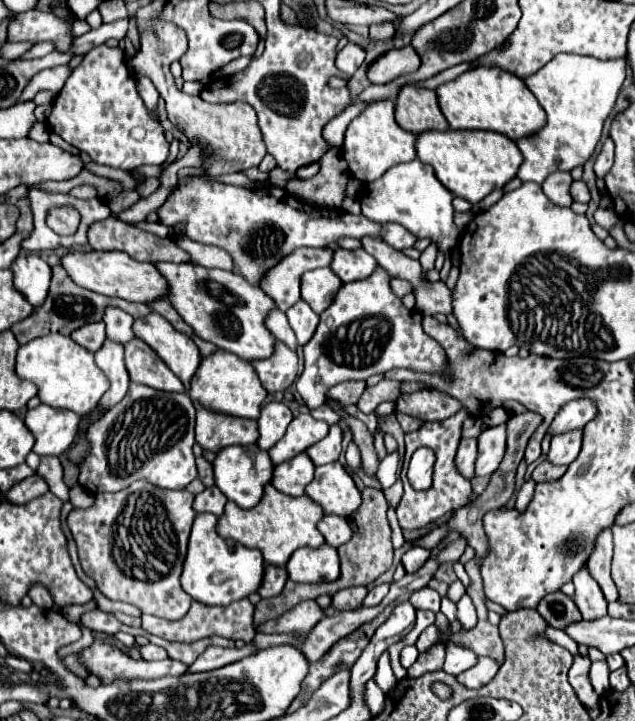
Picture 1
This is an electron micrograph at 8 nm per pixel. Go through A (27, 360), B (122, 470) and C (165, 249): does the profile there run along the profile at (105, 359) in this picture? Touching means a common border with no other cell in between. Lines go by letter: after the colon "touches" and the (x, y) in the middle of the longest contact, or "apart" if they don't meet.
A: touches (104, 376)
B: touches (120, 399)
C: apart

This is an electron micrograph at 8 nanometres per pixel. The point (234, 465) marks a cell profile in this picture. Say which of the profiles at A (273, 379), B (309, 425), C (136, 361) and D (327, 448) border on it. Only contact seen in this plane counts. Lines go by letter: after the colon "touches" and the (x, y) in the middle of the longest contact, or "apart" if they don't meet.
A: apart
B: touches (270, 458)
C: apart
D: apart

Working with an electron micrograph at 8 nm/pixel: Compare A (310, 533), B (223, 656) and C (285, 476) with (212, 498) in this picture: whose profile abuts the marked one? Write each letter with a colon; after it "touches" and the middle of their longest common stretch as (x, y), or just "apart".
A: touches (224, 509)
B: apart
C: apart

